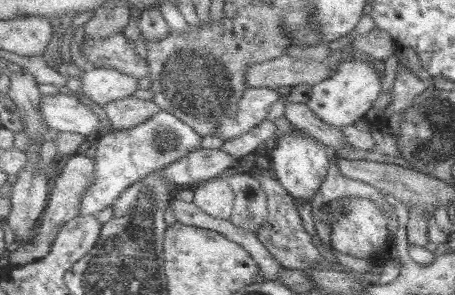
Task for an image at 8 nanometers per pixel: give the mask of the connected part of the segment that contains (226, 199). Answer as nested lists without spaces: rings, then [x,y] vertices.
[[[226,176],[204,181],[194,191],[193,201],[204,212],[216,218],[230,219],[235,205],[236,193]]]

